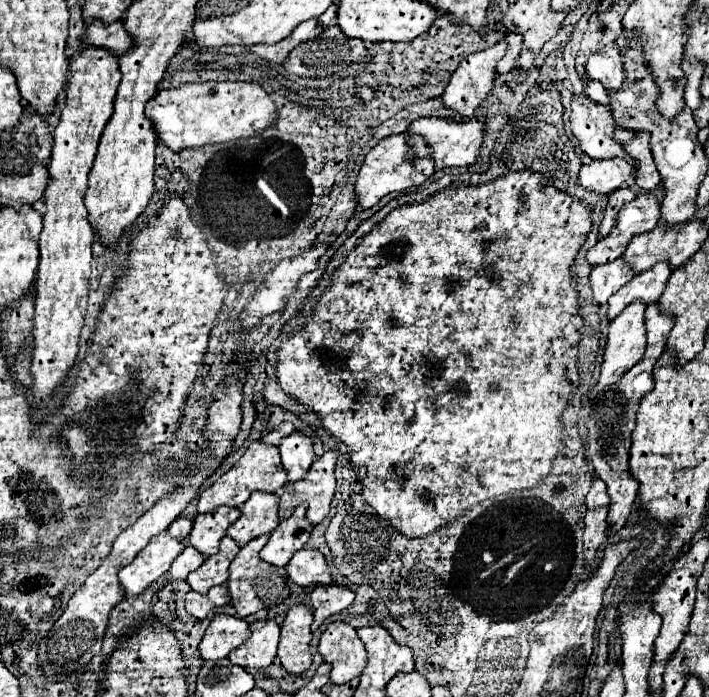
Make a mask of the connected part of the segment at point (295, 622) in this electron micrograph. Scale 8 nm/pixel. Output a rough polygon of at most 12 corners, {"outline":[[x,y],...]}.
{"outline":[[293,606],[281,624],[277,656],[291,674],[313,662],[313,614]]}

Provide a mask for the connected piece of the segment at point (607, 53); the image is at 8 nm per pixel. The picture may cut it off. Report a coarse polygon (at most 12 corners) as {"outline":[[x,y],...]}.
{"outline":[[617,42],[587,58],[587,74],[607,90],[623,84]]}

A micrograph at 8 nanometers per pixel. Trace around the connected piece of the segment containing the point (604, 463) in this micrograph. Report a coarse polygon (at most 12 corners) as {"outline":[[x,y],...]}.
{"outline":[[645,310],[643,358],[593,402],[589,460],[607,484],[611,534],[639,484],[629,446],[641,398],[653,388],[671,314]]}

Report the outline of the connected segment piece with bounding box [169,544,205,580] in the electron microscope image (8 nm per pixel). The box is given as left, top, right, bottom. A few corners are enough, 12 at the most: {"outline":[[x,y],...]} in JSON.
{"outline":[[187,544],[175,558],[173,578],[185,580],[187,574],[205,562],[199,550]]}

